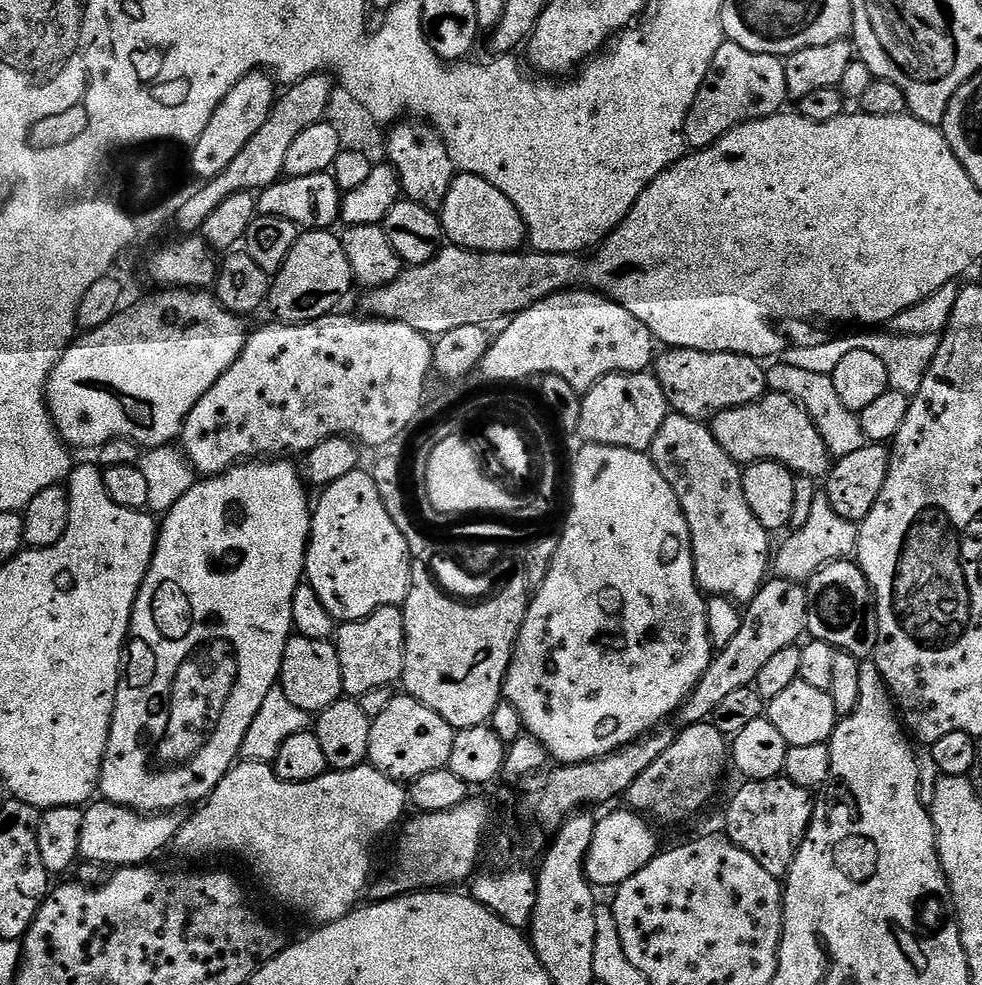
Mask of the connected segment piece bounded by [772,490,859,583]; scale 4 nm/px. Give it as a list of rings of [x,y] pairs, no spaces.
[[[822,490],[814,496],[810,515],[804,526],[791,531],[791,534],[772,558],[772,570],[777,579],[805,583],[822,566],[836,560],[851,557],[856,551],[859,527],[848,519],[840,518],[830,506],[829,498]]]

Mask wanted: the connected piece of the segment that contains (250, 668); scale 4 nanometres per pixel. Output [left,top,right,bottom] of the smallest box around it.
[98,458,312,814]

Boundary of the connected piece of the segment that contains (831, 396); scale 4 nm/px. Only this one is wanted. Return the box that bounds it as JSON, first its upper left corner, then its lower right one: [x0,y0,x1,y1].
[767,362,866,458]

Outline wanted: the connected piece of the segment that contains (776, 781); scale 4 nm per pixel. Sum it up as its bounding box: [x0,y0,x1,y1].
[724,775,813,877]

